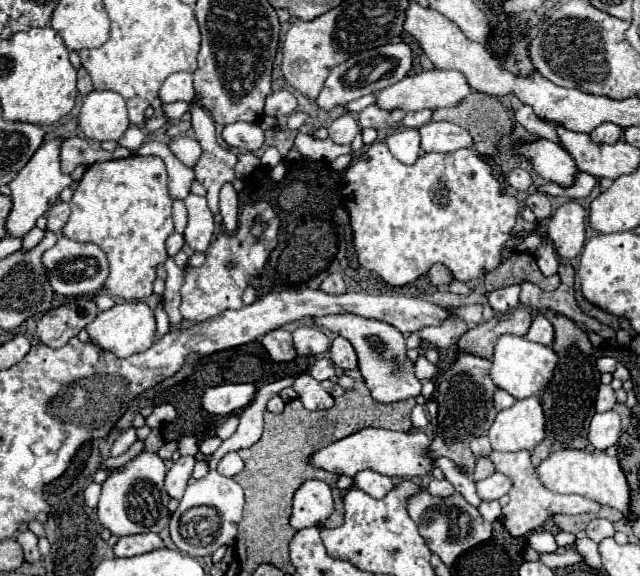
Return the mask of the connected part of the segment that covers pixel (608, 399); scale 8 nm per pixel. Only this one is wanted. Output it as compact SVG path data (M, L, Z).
M599 386L599 394L597 394L597 402L595 402L595 410L597 412L607 412L615 406L615 390L611 386Z

